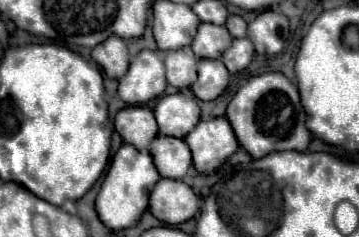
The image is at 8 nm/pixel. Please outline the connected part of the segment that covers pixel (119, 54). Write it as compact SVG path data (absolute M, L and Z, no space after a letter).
M111 35L103 43L99 43L91 51L91 57L105 71L105 75L109 79L121 79L121 75L125 75L125 71L129 69L127 43L121 37L115 37L115 35Z

